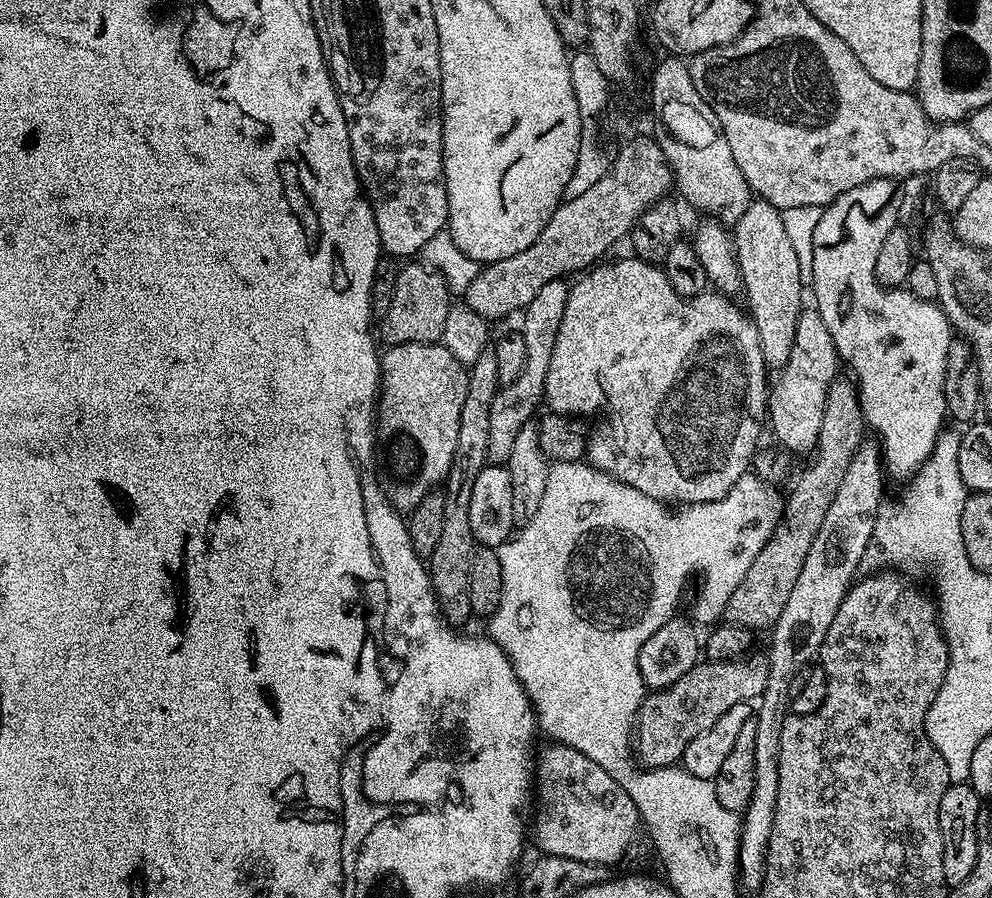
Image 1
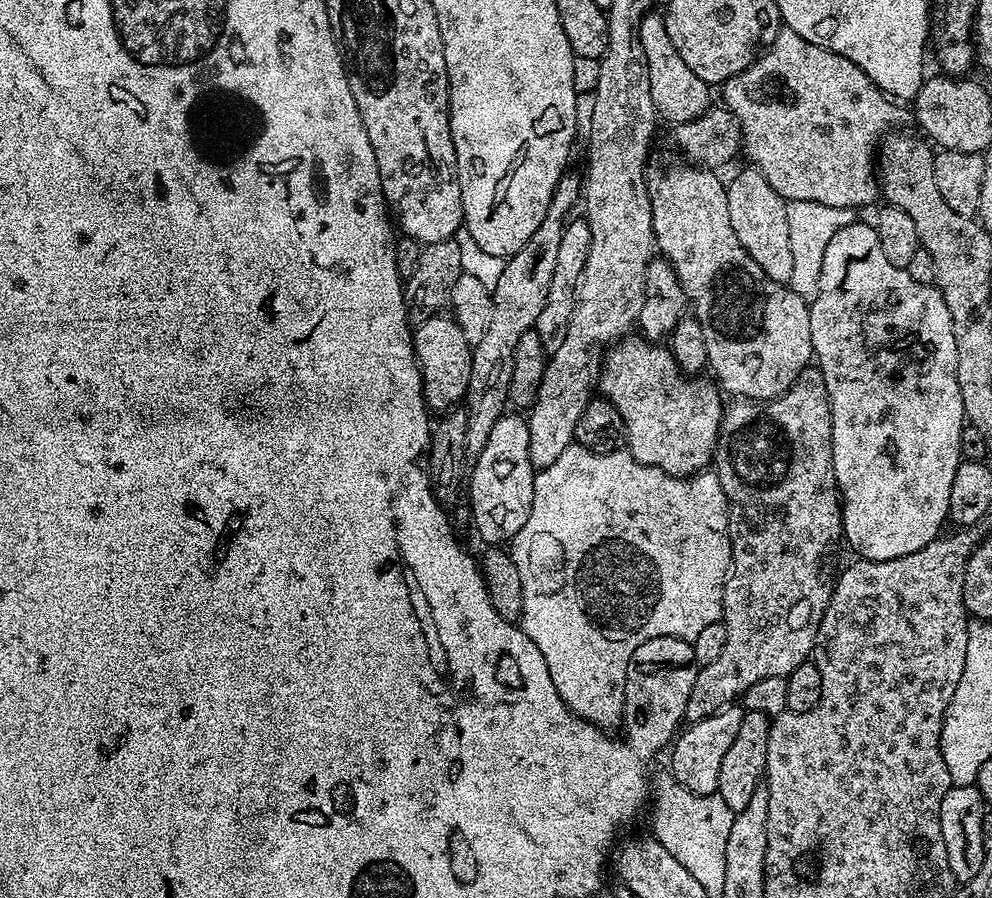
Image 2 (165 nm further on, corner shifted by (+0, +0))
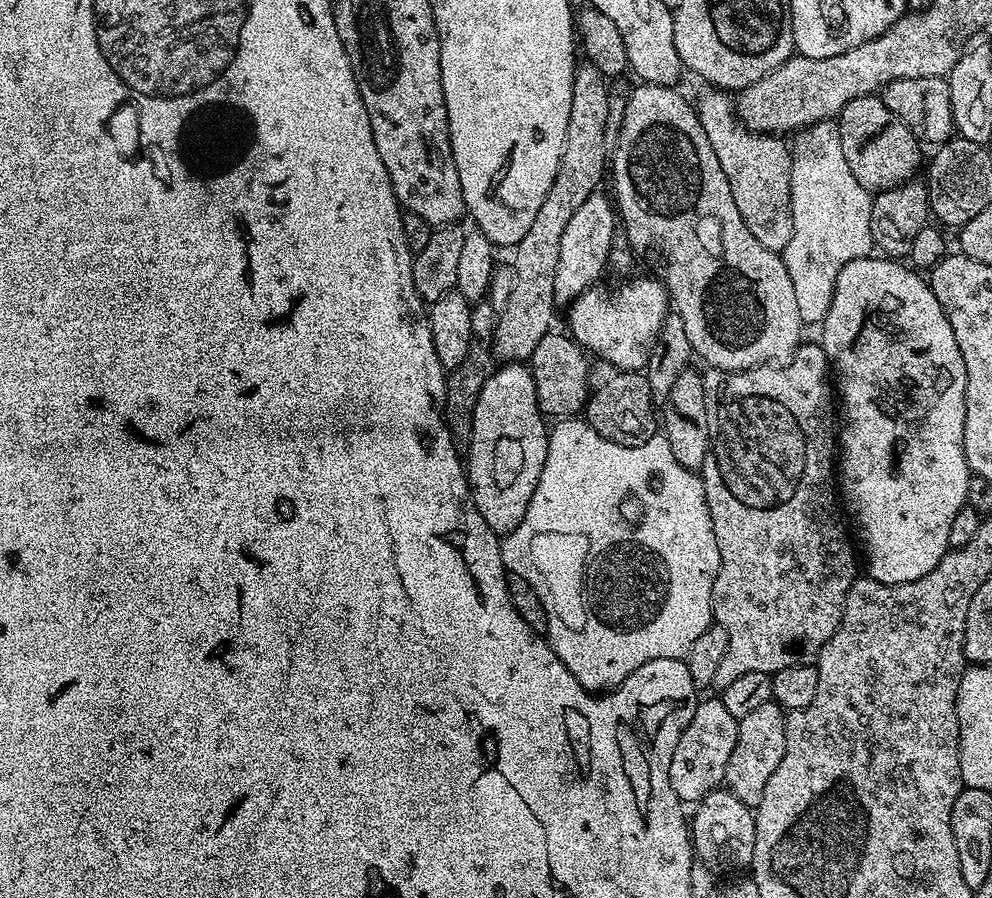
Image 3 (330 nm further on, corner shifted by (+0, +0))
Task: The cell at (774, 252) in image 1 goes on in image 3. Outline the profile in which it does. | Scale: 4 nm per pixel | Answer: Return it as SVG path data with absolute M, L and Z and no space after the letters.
M704 90L694 100L696 116L702 122L702 130L706 130L706 138L710 138L710 146L714 146L714 154L718 154L718 166L722 166L722 174L730 182L730 194L734 194L734 206L738 206L738 214L742 214L742 222L770 250L783 253L790 242L790 234L794 234L794 218L792 217L792 191L790 190L790 170L792 169L792 149L783 144L781 137L767 132L754 132L739 120L733 97L724 90Z

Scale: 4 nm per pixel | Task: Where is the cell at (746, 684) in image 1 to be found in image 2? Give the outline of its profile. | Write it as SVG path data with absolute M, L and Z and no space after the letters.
M809 366L804 373L791 384L781 396L774 396L761 402L756 398L736 398L724 409L724 421L720 423L720 443L714 457L714 471L720 477L724 493L728 498L728 515L726 525L728 537L732 543L732 567L724 581L724 611L722 623L726 630L726 640L722 646L722 654L718 658L708 661L696 673L694 690L690 690L688 699L688 724L698 722L702 718L710 718L710 714L721 712L722 709L735 705L743 697L744 692L750 690L756 682L775 676L787 677L798 666L802 666L813 655L816 647L818 626L826 614L826 606L832 597L833 581L828 580L824 572L820 572L820 563L828 552L832 540L840 540L842 536L842 497L836 486L836 479L832 473L832 411L826 390L826 378L819 367Z

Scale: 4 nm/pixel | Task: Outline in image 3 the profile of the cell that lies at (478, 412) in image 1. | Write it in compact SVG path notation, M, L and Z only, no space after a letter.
M587 62L576 65L570 94L570 122L566 126L566 142L562 150L562 162L558 162L558 174L542 210L534 217L526 238L514 249L514 290L510 302L496 317L494 351L504 362L528 362L534 354L534 346L542 342L546 333L553 331L552 315L558 312L554 302L554 270L558 270L558 245L566 231L571 216L590 198L590 194L606 180L606 169L610 164L610 133L608 119L614 100L608 97L609 81L598 70L598 66Z

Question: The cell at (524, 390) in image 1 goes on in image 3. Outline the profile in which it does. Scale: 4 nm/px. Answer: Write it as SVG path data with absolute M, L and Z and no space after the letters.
M600 190L592 192L590 198L578 206L562 234L562 243L558 245L558 270L554 270L554 302L557 309L567 309L585 290L601 283L600 275L604 267L609 267L612 250L617 247L618 212L613 197L603 196L602 193Z

